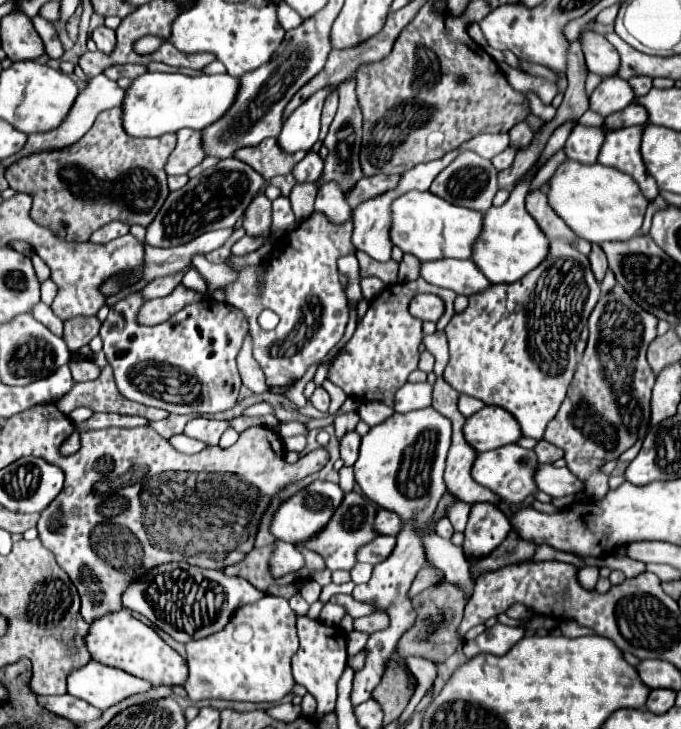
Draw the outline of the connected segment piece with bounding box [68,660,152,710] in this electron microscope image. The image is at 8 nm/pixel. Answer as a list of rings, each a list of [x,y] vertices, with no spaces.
[[[94,660],[68,676],[68,694],[82,698],[100,710],[106,710],[130,696],[148,692],[150,688],[150,682]]]

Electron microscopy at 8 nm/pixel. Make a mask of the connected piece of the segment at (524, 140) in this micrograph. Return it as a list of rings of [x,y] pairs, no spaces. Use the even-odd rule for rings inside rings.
[[[520,122],[516,124],[512,130],[510,130],[510,146],[512,148],[526,148],[530,142],[532,142],[532,130],[526,122]]]

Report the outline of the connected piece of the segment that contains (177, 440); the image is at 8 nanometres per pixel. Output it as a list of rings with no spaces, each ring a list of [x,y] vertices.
[[[176,434],[170,438],[170,444],[178,450],[178,452],[184,452],[184,454],[196,454],[200,452],[206,444],[200,442],[200,440],[194,440],[194,438],[188,438],[184,434]]]

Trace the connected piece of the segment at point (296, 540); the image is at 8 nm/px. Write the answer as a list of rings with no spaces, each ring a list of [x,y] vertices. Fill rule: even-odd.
[[[316,480],[306,490],[298,492],[296,496],[286,500],[278,508],[270,530],[278,540],[290,542],[294,546],[302,544],[302,542],[308,542],[310,538],[314,538],[314,534],[318,534],[318,530],[322,530],[322,526],[326,526],[326,522],[330,522],[330,518],[334,516],[334,510],[342,504],[342,498],[344,498],[344,492],[338,484]]]

